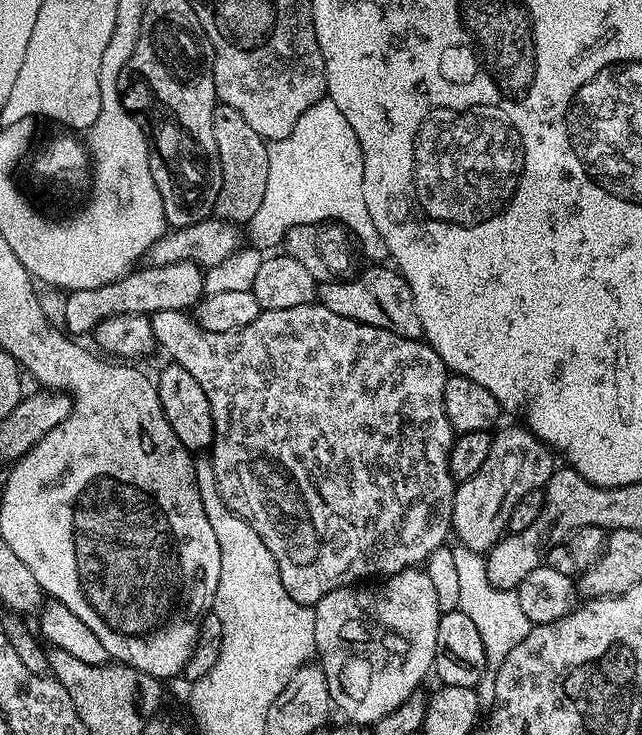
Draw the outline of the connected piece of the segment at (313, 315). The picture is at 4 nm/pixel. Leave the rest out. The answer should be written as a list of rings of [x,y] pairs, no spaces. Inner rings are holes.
[[[318,302],[303,304],[302,306],[290,306],[290,310],[263,309],[258,314],[258,318],[254,318],[254,322],[250,322],[250,326],[246,326],[242,330],[234,330],[233,332],[206,330],[202,326],[198,326],[198,322],[187,311],[162,310],[161,312],[152,313],[150,319],[154,334],[158,337],[161,345],[168,344],[172,340],[173,352],[171,359],[175,363],[180,364],[190,374],[194,374],[194,378],[197,380],[198,386],[202,386],[206,398],[210,398],[210,414],[214,418],[214,438],[210,449],[210,459],[214,466],[218,490],[222,494],[228,509],[242,517],[255,530],[258,538],[262,538],[262,542],[266,542],[266,550],[270,550],[274,562],[278,562],[278,574],[282,578],[282,586],[286,586],[286,594],[290,594],[290,598],[294,598],[294,602],[315,606],[322,597],[330,594],[330,590],[347,588],[355,585],[357,582],[367,581],[364,579],[368,575],[380,576],[376,578],[387,578],[407,568],[415,568],[423,565],[427,561],[428,556],[434,554],[434,550],[445,547],[447,540],[444,539],[450,536],[452,532],[452,503],[454,502],[457,485],[456,481],[452,479],[452,475],[448,473],[448,459],[450,458],[454,433],[450,426],[450,418],[446,418],[446,410],[444,409],[444,387],[450,373],[444,367],[442,358],[438,358],[435,350],[423,339],[411,340],[410,338],[402,338],[390,330],[382,330],[374,326],[366,326],[362,322],[354,322],[350,318],[342,318],[342,314],[334,314],[334,310],[326,310],[326,306],[322,306]]]

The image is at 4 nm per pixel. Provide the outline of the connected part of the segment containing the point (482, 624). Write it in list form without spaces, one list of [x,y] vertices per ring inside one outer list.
[[[461,544],[455,545],[452,553],[459,583],[458,610],[473,620],[486,651],[487,666],[475,690],[481,711],[487,712],[494,704],[494,682],[502,662],[506,660],[506,655],[510,654],[510,651],[526,638],[532,625],[523,613],[522,606],[519,605],[516,592],[514,590],[504,591],[490,582],[486,575],[485,557],[481,553],[474,552]]]

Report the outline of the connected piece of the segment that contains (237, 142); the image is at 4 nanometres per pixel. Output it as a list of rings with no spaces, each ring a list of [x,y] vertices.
[[[217,103],[214,110],[214,142],[220,155],[220,189],[216,199],[215,215],[237,226],[247,225],[254,218],[262,198],[266,195],[266,174],[270,174],[268,144],[258,130],[253,130],[246,118],[234,106]]]

